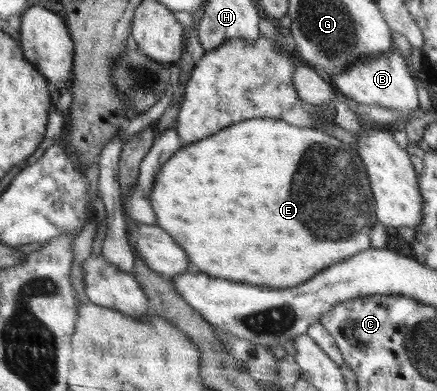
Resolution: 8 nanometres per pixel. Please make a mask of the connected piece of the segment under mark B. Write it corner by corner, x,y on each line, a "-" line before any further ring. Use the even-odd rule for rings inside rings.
398,50
351,63
347,67
347,71
331,75
331,78
338,91
359,104
387,107
387,109
395,111
399,117
408,120
420,109
417,85
415,84
416,75
409,72
405,64
405,57
401,56

